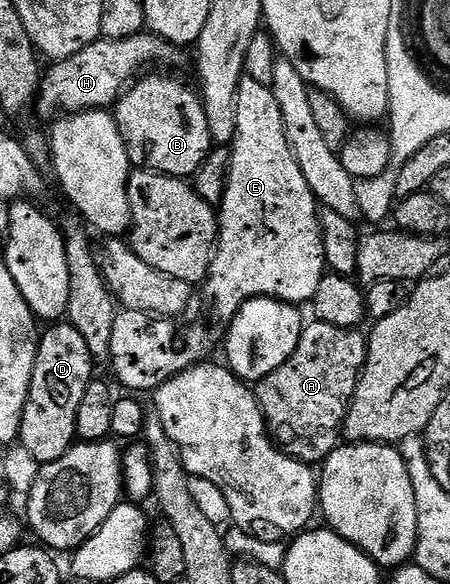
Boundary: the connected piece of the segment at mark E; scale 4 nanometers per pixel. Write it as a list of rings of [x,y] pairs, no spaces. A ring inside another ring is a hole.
[[[245,76],[240,80],[236,92],[236,132],[228,149],[230,167],[226,174],[220,209],[216,214],[216,249],[210,259],[210,270],[201,287],[202,298],[206,301],[206,322],[192,327],[186,335],[161,334],[160,331],[153,330],[148,323],[142,322],[146,320],[139,311],[122,310],[115,313],[108,365],[117,380],[130,390],[151,393],[180,371],[205,363],[209,359],[206,357],[213,352],[214,345],[223,341],[227,327],[236,316],[237,310],[249,298],[266,297],[293,304],[309,303],[322,275],[327,273],[326,249],[322,246],[320,206],[294,163],[284,132],[284,120],[276,104],[276,96],[270,87]]]

